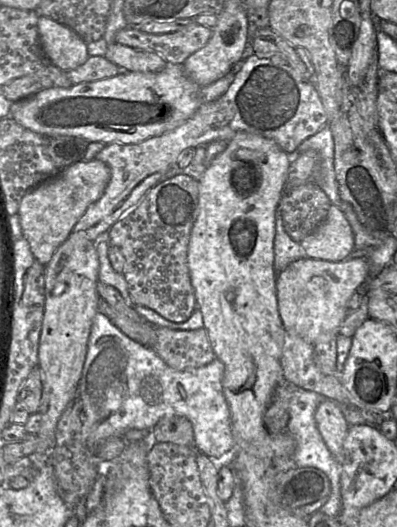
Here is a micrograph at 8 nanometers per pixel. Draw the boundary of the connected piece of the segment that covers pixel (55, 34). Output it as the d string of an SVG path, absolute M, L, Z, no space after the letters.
M39 16L38 34L46 58L63 71L73 70L89 58L88 44L72 29Z

